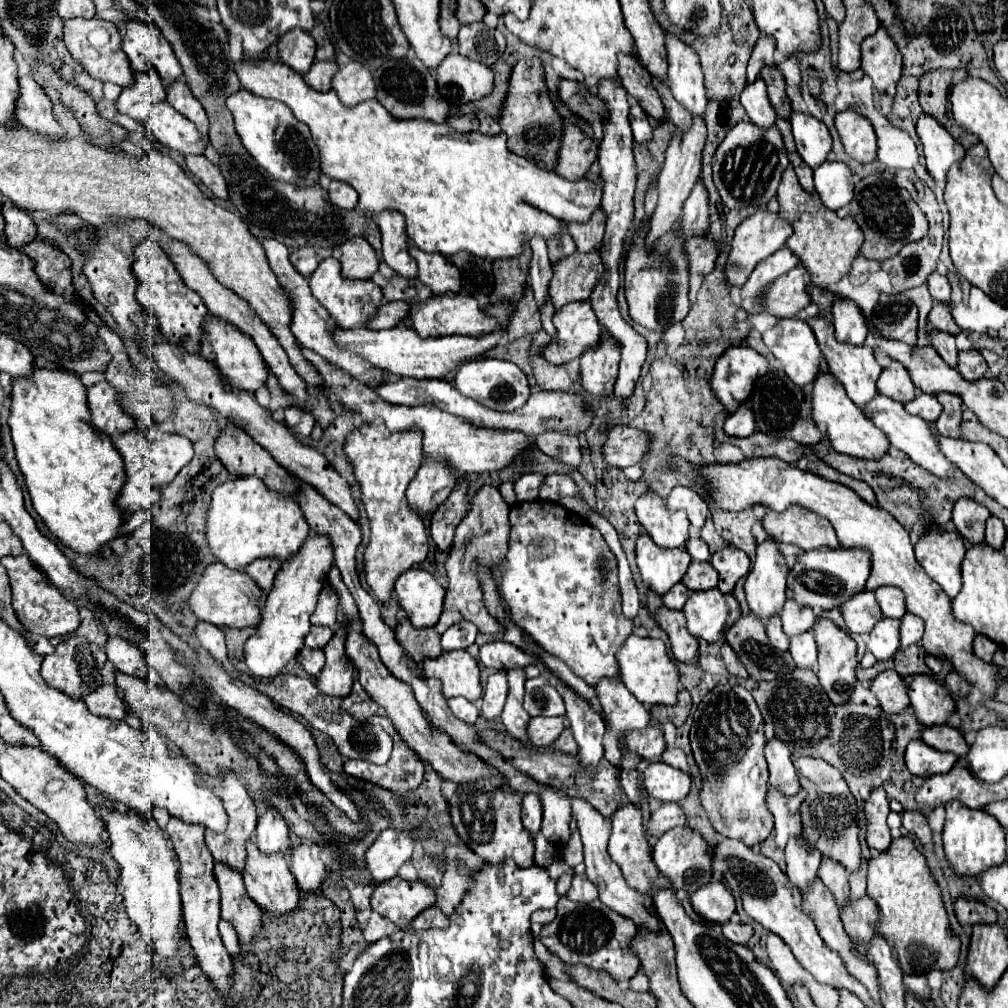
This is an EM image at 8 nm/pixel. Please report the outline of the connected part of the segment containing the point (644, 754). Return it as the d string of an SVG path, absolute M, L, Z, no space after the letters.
M646 726L644 730L632 730L626 736L626 744L632 752L640 754L640 758L648 762L658 762L662 758L662 752L666 750L664 734L658 726Z

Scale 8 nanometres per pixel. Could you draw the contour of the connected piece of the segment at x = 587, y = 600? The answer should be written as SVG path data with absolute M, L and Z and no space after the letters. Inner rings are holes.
M550 500L516 502L514 506L510 506L510 524L512 532L508 554L504 558L504 564L498 566L498 588L512 622L518 624L526 634L530 634L534 642L540 644L548 654L566 662L570 670L586 684L596 686L602 678L618 678L620 666L616 660L616 652L632 634L634 620L624 616L622 612L616 556L610 552L602 534L576 512ZM602 558L606 560L608 568L606 580L602 580L602 576L598 574Z

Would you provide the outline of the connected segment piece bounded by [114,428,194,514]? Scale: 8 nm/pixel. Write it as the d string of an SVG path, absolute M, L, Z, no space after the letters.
M132 428L130 432L124 432L120 434L120 438L114 440L114 446L116 450L120 452L122 460L124 460L124 468L126 468L126 484L120 492L120 498L118 498L118 506L126 512L126 514L134 514L136 510L142 510L144 508L144 502L140 502L140 490L144 484L150 484L150 486L166 486L168 482L174 480L174 476L192 460L194 456L194 450L192 450L192 444L186 436L178 436L178 434L164 434L160 432L154 440L148 440L140 428Z

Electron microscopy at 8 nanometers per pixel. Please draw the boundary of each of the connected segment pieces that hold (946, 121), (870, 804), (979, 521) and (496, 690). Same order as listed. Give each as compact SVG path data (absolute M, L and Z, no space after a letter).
M938 68L938 70L926 72L920 78L920 104L922 104L924 112L934 116L968 150L970 146L974 146L978 142L978 138L974 134L962 130L956 124L956 120L952 118L952 114L948 112L948 92L950 92L952 84L956 84L964 78L966 78L964 68L958 68L958 70Z
M874 788L870 792L870 798L864 802L862 812L866 814L866 842L872 850L876 852L884 852L892 838L890 838L890 830L886 824L886 816L890 814L888 808L888 798L884 788Z
M960 498L952 510L952 522L954 522L956 530L970 544L984 542L984 526L986 526L988 518L990 518L988 508L970 498Z
M496 672L488 678L486 690L482 694L482 708L480 708L480 718L484 720L496 720L502 714L504 702L508 694L508 682L504 672Z

